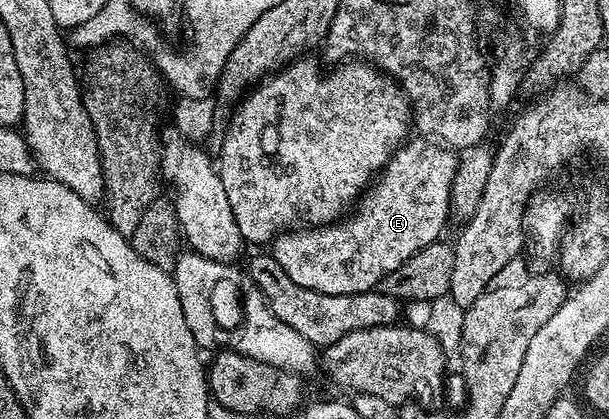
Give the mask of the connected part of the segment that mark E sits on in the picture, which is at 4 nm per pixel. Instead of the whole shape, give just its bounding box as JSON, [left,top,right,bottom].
[273,139,459,295]

